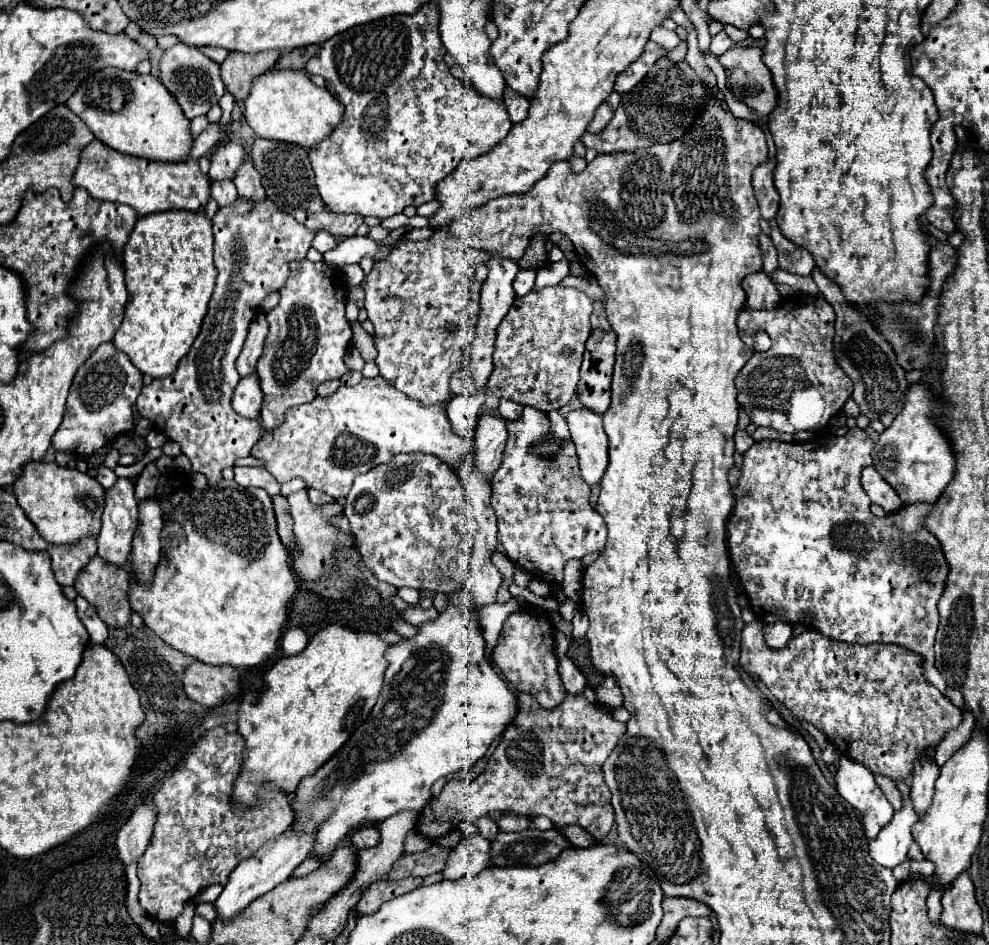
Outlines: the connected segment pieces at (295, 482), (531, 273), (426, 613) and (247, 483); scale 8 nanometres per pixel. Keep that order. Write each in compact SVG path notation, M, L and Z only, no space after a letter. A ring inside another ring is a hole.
M292 478L292 480L288 480L288 482L282 484L282 496L290 494L290 492L294 494L298 490L308 490L308 484L302 478Z
M528 268L528 270L520 270L518 276L516 276L516 282L514 282L514 292L518 296L524 296L528 294L532 288L534 288L534 278L536 278L536 270Z
M410 606L402 614L404 614L404 620L410 622L410 624L414 624L414 626L422 626L422 624L432 622L432 620L438 618L438 612L436 612L434 606L430 610L422 610L420 606Z
M234 468L234 480L244 486L244 488L264 488L270 496L280 494L280 482L276 482L276 478L272 478L272 474L268 474L268 470L264 468Z

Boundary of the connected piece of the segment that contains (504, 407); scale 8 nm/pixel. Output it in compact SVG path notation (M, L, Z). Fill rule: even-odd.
M500 400L498 410L500 410L500 414L502 414L506 420L516 420L516 418L520 418L524 406L520 406L520 404L512 402L512 400Z

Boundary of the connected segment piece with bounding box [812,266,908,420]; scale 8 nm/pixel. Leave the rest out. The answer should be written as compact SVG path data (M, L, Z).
M818 266L812 270L812 278L814 278L820 294L824 294L824 298L832 304L832 308L836 312L834 354L836 354L838 366L854 382L852 398L860 406L860 412L864 416L868 416L870 420L896 412L896 408L900 406L900 400L908 388L908 380L904 378L902 366L896 362L896 354L894 354L892 346L884 338L880 338L880 334L870 326L868 318L864 318L862 312L858 312L852 304L846 302L844 294L840 292L840 286L836 286L836 282L830 282L830 278L824 276L824 272L818 270Z

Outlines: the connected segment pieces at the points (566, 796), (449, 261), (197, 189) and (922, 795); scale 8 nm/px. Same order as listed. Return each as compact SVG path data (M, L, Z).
M520 692L518 694L518 712L512 722L506 726L498 748L494 750L492 758L488 760L486 770L470 782L452 780L444 786L442 794L432 798L418 816L416 832L430 842L446 836L452 826L460 822L478 822L480 816L486 816L492 810L514 812L520 816L546 816L554 822L556 828L564 826L582 826L586 828L596 840L602 840L614 826L614 810L610 804L610 790L602 778L602 764L614 750L618 738L626 732L626 724L614 720L610 712L604 712L600 706L590 704L584 696L572 696L552 708L540 708L538 702L530 696Z
M436 230L430 240L402 242L398 246L388 258L376 262L372 274L366 278L364 304L368 320L376 328L376 364L380 368L380 376L406 396L420 400L422 404L436 404L450 398L452 374L468 364L468 346L472 342L472 330L478 322L478 294L486 278L484 262L488 254L466 246L448 230Z
M100 140L88 144L82 152L80 164L74 172L72 184L86 188L92 198L102 202L128 204L138 216L148 216L168 210L204 212L210 198L210 178L198 168L196 160L186 160L178 164L160 164L144 158L134 158L104 146Z
M926 756L914 764L914 774L912 774L912 804L918 814L918 818L924 818L924 812L928 812L928 806L932 804L934 798L934 782L938 778L938 766L930 762Z

